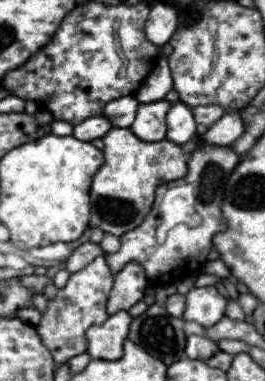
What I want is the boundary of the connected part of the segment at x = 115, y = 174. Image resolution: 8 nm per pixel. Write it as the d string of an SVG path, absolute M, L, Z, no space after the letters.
M112 128L104 136L104 164L96 172L90 190L90 228L100 228L102 232L114 236L134 230L150 212L156 188L186 174L186 160L188 158L182 148L170 140L144 142L136 138L130 128Z

